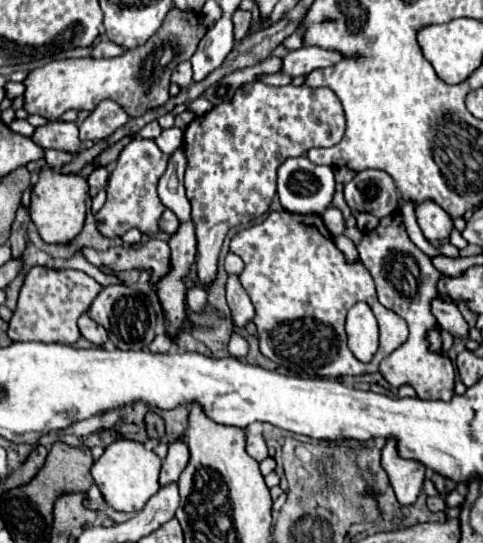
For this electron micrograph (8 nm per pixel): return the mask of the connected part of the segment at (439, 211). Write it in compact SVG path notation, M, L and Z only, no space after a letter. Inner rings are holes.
M423 202L415 206L417 222L423 230L423 236L435 244L435 242L445 242L449 240L449 234L453 232L453 218L435 202Z

